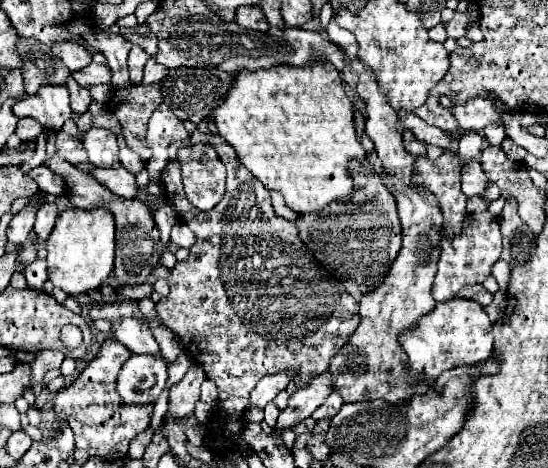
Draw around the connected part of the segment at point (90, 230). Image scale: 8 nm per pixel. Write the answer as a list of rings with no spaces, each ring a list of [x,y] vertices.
[[[65,209],[53,233],[47,239],[47,265],[49,279],[55,287],[63,289],[71,297],[83,297],[87,289],[99,289],[113,271],[115,257],[115,221],[105,209]]]

